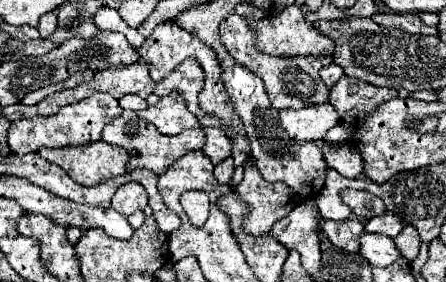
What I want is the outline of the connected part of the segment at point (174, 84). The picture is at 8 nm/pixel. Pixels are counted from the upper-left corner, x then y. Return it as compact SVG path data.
M187 58L167 78L157 82L153 92L161 98L173 90L179 90L187 102L189 112L193 112L195 116L205 116L205 112L199 108L199 98L197 98L205 84L203 80L205 80L205 72L201 64L195 58Z

